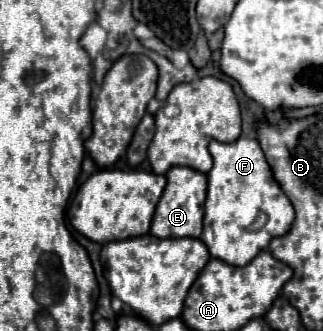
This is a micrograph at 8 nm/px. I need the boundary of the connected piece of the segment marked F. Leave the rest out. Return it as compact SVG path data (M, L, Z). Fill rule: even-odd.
M239 138L231 144L223 144L213 140L209 144L209 152L213 156L213 168L207 174L209 188L205 200L205 220L203 231L205 238L199 240L207 246L209 254L217 260L223 260L231 266L245 266L251 262L261 250L265 250L271 238L287 234L291 230L295 212L289 198L283 194L279 182L271 174L271 166L265 160L265 154L255 138ZM257 212L265 212L269 222L259 232L247 230L257 218Z

